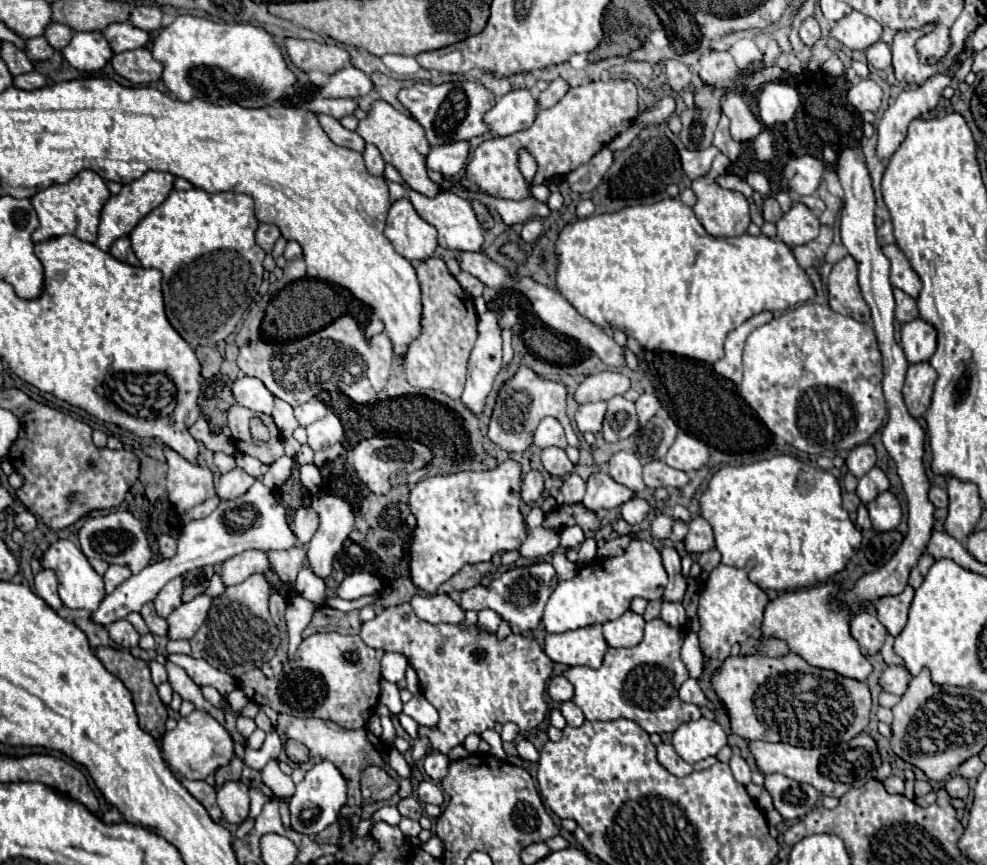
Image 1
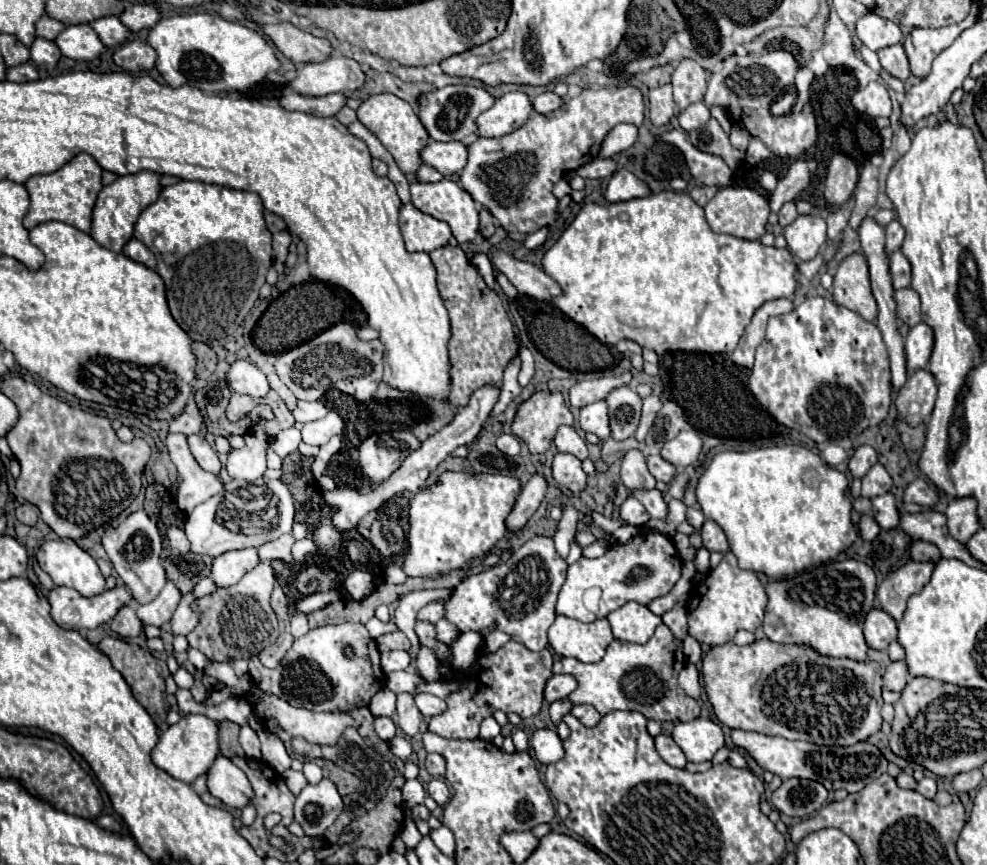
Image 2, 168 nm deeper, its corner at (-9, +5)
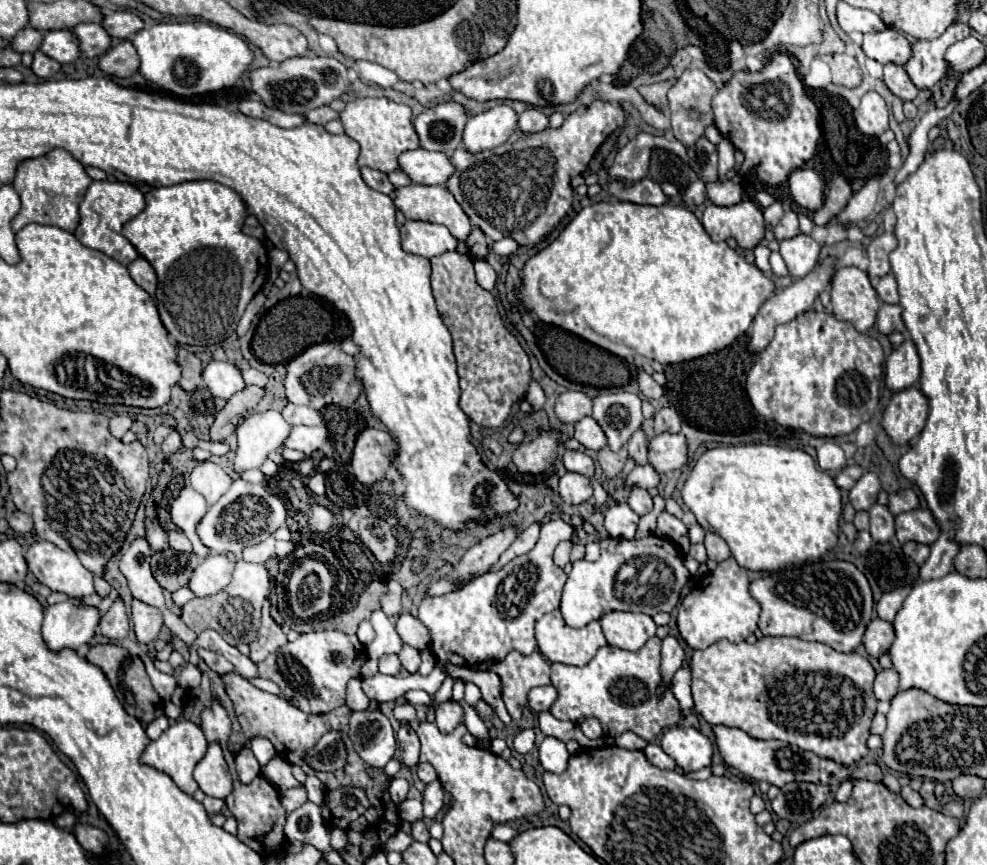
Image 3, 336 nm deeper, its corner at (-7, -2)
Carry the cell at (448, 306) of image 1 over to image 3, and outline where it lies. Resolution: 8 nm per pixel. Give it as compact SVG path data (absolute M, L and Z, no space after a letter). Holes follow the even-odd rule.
M454 250L430 258L432 294L436 308L452 334L454 356L460 376L460 408L478 426L498 428L510 416L512 404L524 398L530 376L530 358L518 340L506 330L494 296L480 288L474 278L472 260Z

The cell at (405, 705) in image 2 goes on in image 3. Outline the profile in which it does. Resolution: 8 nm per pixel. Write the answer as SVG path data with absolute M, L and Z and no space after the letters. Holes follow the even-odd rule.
M402 724L398 730L398 746L400 746L400 760L404 766L414 768L418 764L418 754L420 754L420 742L414 730L410 730L410 724Z

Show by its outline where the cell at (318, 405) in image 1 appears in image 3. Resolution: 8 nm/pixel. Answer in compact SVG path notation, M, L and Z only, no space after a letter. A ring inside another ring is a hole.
M288 404L288 406L282 410L282 416L284 416L284 420L286 420L290 426L296 426L296 424L318 426L318 424L322 424L322 416L320 416L320 412L308 408L308 406Z

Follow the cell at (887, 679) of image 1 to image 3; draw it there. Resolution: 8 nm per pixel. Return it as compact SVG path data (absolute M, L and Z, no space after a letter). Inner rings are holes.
M880 670L874 680L876 700L892 700L896 694L898 694L898 672L896 670Z

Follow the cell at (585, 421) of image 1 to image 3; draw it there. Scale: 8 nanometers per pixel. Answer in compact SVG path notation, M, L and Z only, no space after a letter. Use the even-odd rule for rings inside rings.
M586 416L584 420L580 420L576 424L574 438L588 450L596 450L598 452L598 450L602 450L606 446L606 436L604 436L602 428L590 416Z

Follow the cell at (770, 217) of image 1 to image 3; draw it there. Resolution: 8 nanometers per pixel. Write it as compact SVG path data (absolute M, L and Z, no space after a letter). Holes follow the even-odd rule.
M788 210L788 212L782 216L780 224L774 228L774 238L776 238L778 242L782 242L782 240L794 238L794 236L798 236L798 234L800 234L800 230L798 230L798 216L796 216L794 210Z

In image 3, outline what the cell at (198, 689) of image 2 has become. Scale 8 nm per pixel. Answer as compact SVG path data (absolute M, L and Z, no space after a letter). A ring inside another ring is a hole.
M186 662L182 666L182 670L180 670L180 674L178 674L176 680L178 680L178 686L182 690L192 690L192 688L196 688L200 684L200 670L194 664Z

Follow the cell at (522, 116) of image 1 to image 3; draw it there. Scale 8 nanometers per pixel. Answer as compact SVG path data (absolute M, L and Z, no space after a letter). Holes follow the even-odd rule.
M506 104L468 118L462 136L464 148L468 152L482 152L504 144L504 140L508 140L508 136L516 130L516 120L518 114Z

